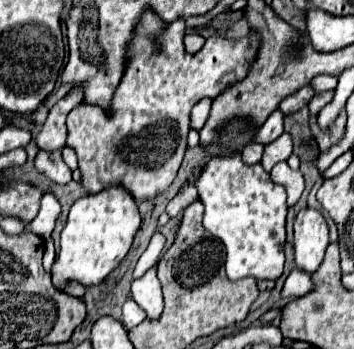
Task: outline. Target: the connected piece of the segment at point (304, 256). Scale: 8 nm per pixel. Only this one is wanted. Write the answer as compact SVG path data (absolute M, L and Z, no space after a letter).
M305 208L295 216L295 262L297 268L313 274L329 244L329 228L323 214L315 208Z

